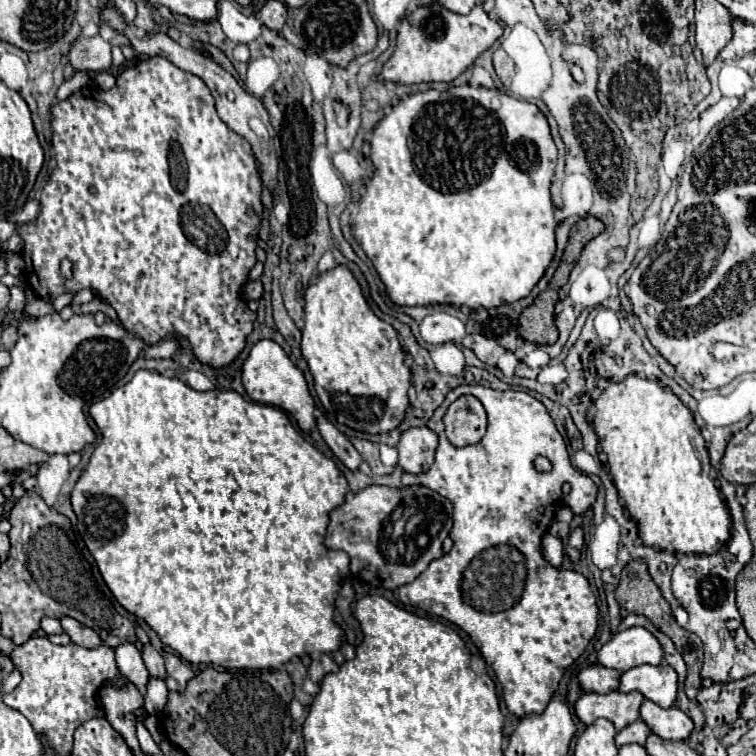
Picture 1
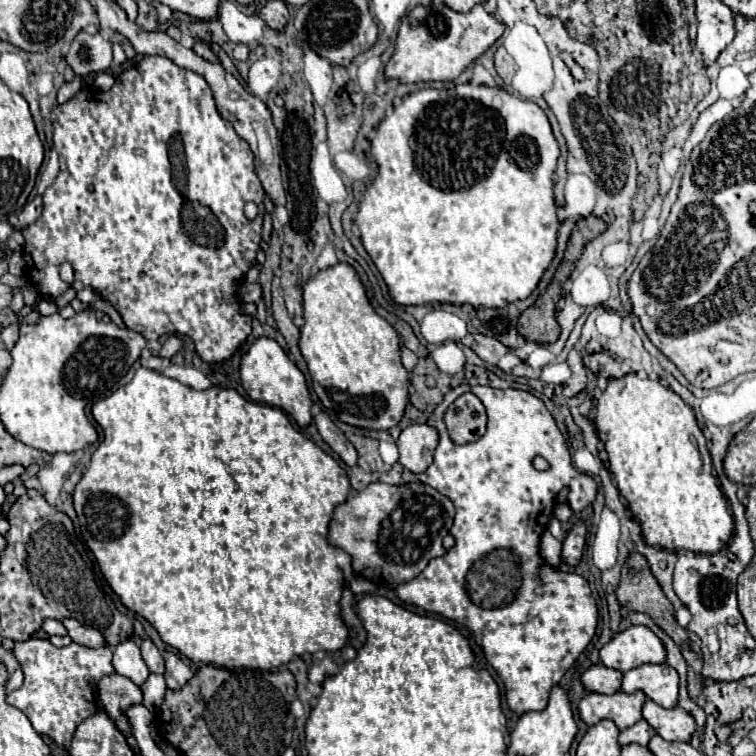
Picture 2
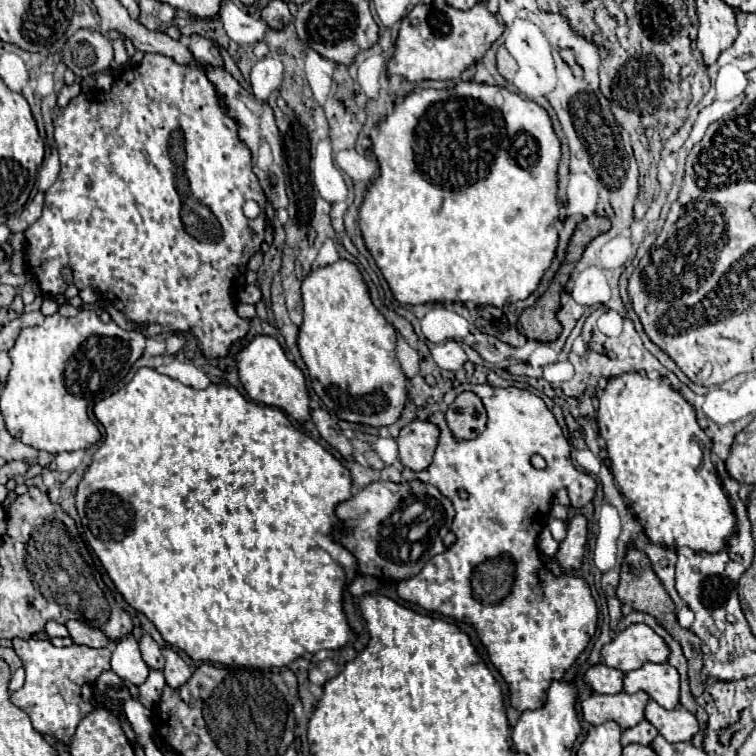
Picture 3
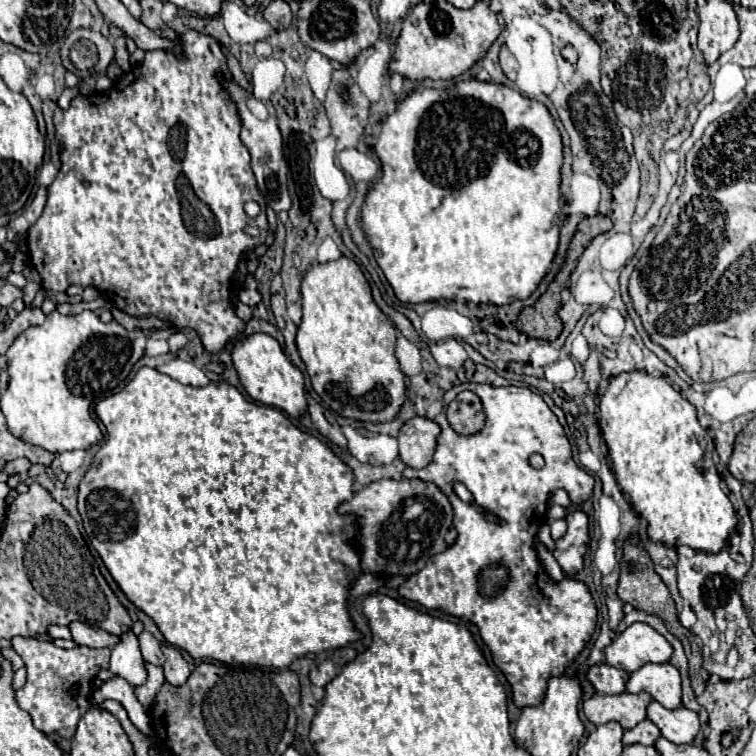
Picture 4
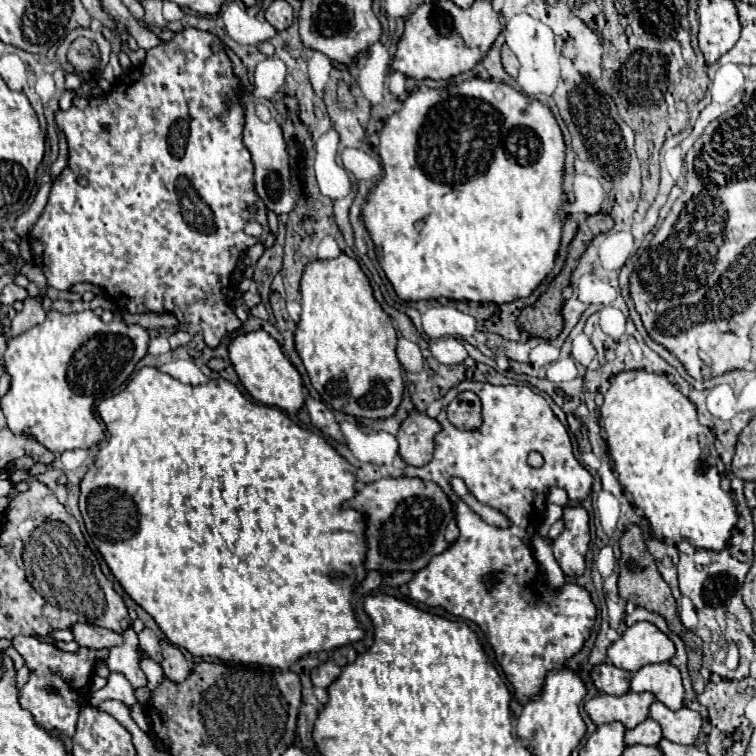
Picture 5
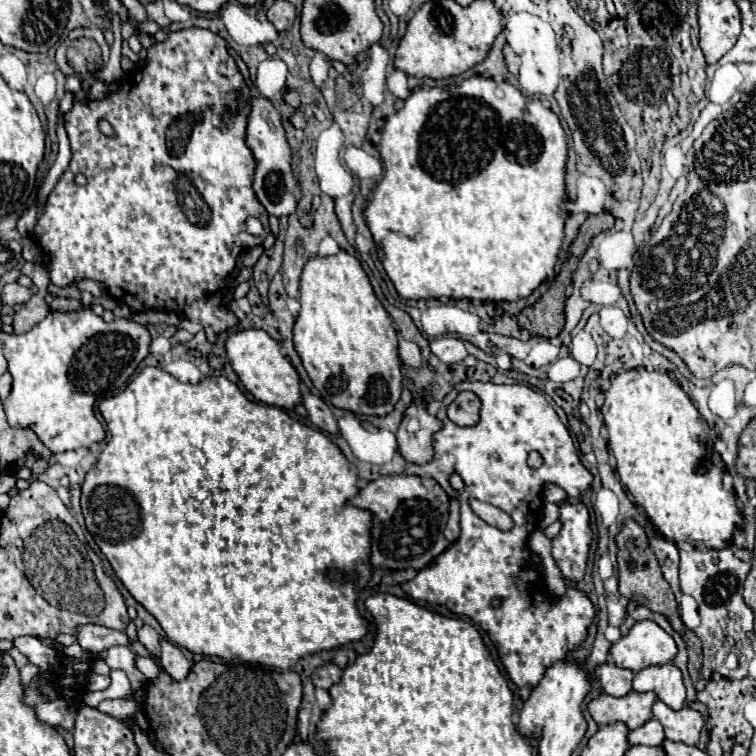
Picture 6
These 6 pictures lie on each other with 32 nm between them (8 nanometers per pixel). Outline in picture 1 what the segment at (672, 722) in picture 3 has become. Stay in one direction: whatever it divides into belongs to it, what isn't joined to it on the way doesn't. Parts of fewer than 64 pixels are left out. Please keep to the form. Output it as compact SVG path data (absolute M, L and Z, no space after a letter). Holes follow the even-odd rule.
M650 700L642 702L640 718L654 734L658 734L664 740L686 740L694 728L692 720L676 706L660 708Z

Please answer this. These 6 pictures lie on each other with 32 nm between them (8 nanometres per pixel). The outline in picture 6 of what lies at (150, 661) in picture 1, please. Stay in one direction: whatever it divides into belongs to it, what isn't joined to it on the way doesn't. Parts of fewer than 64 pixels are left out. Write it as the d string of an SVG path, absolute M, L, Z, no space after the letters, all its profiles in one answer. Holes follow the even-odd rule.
M144 626L144 628L140 628L138 630L138 640L140 640L140 644L158 660L160 658L160 638L158 638L158 634L154 632L154 628L150 628L150 626Z

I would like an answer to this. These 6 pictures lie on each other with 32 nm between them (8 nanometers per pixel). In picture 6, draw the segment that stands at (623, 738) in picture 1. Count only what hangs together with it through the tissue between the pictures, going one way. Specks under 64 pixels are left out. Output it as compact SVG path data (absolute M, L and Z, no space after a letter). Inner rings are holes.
M650 718L646 724L628 732L628 744L644 744L644 746L660 746L664 740L664 730L658 720Z

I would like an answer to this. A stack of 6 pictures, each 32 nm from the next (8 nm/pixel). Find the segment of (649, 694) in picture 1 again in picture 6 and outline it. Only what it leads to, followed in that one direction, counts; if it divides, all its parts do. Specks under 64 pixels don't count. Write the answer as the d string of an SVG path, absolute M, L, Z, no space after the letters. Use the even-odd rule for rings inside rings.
M668 662L662 666L648 666L634 674L634 692L654 692L672 710L680 710L686 700L686 688L682 684L680 670Z

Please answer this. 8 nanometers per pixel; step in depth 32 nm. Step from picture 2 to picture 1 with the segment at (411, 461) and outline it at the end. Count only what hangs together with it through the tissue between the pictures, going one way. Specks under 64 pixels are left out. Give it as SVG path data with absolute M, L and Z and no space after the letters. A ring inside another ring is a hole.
M410 428L402 434L398 442L398 466L410 474L428 472L434 464L434 450L438 438L430 428Z

